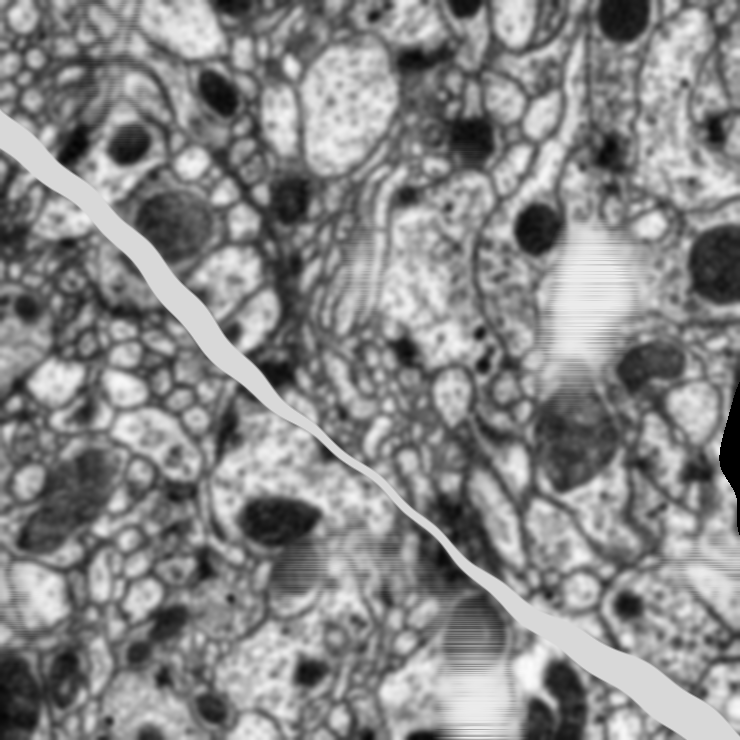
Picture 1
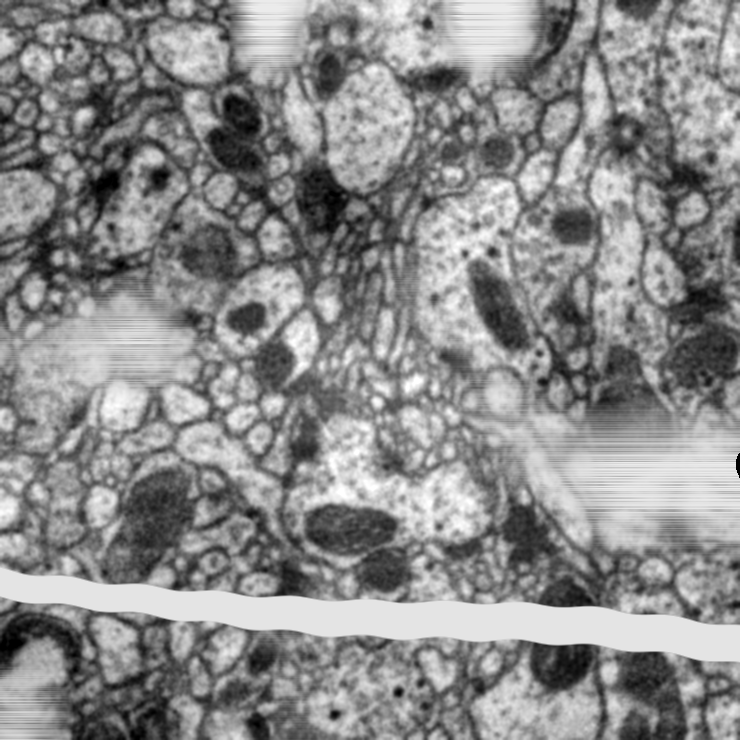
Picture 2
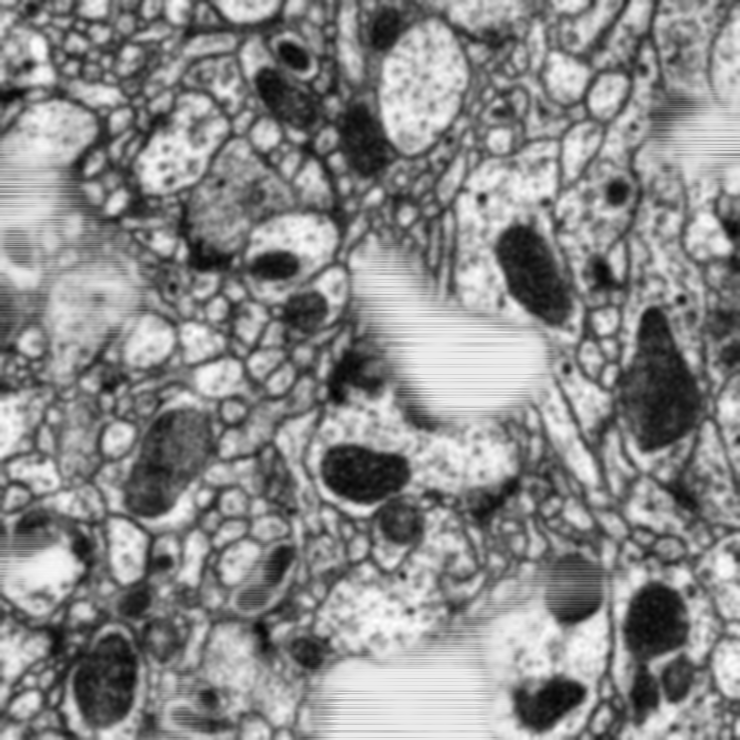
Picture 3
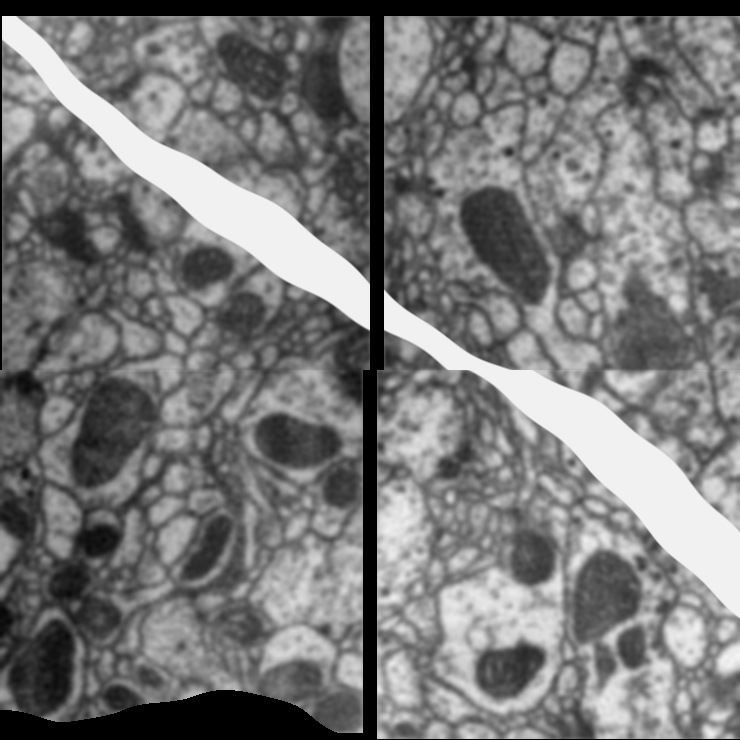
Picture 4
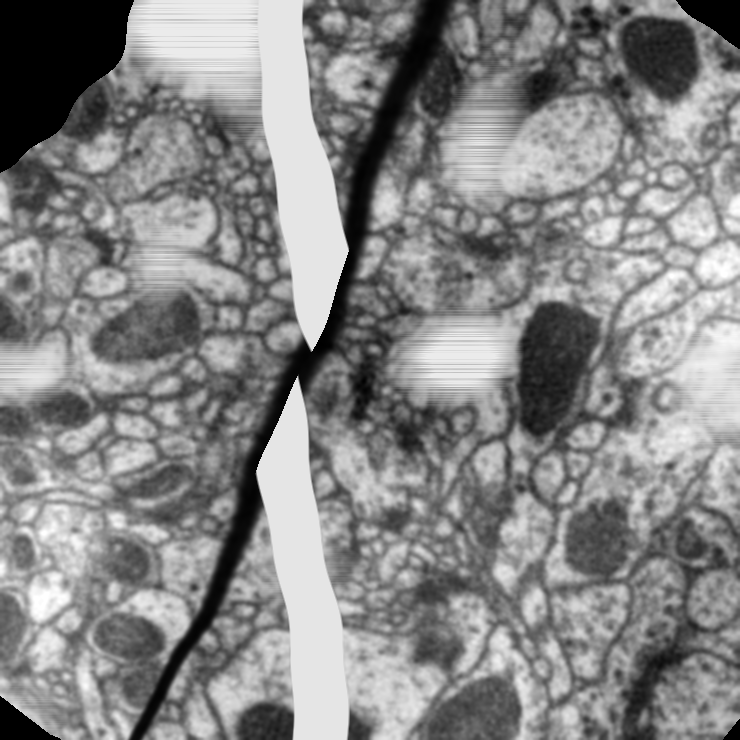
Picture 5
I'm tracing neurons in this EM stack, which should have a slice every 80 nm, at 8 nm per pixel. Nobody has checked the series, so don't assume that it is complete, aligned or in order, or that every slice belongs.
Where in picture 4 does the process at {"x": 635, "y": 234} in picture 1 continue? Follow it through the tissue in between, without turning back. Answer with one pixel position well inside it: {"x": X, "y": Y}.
{"x": 712, "y": 136}

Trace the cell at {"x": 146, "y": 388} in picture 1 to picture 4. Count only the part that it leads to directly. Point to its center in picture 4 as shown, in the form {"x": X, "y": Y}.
{"x": 139, "y": 340}

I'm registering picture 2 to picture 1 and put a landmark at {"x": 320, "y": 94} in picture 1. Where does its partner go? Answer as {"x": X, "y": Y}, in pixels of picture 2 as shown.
{"x": 340, "y": 115}

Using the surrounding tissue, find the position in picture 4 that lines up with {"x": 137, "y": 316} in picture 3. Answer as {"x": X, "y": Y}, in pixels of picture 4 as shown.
{"x": 80, "y": 313}

